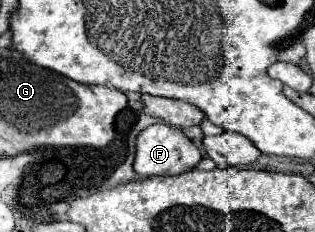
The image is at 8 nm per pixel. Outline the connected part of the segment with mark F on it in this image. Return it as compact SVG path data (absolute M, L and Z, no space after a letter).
M157 123L143 129L137 135L137 155L135 155L135 173L139 177L153 177L153 175L177 175L193 169L201 161L199 149L183 135L181 129L175 129L167 123Z

